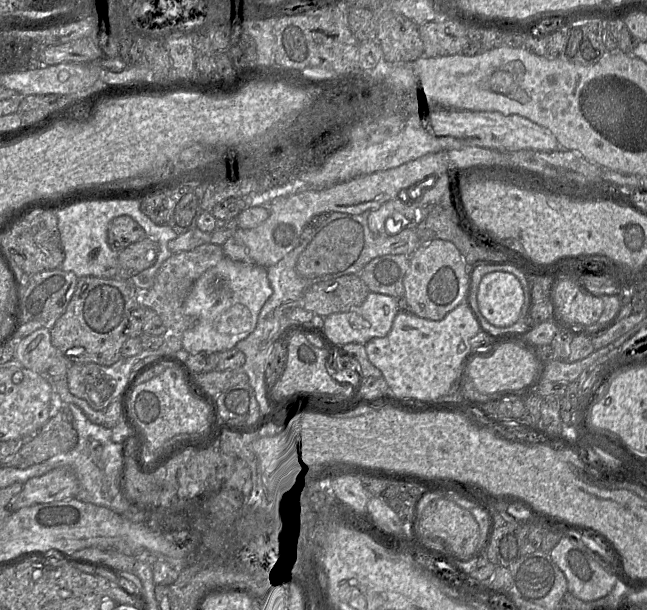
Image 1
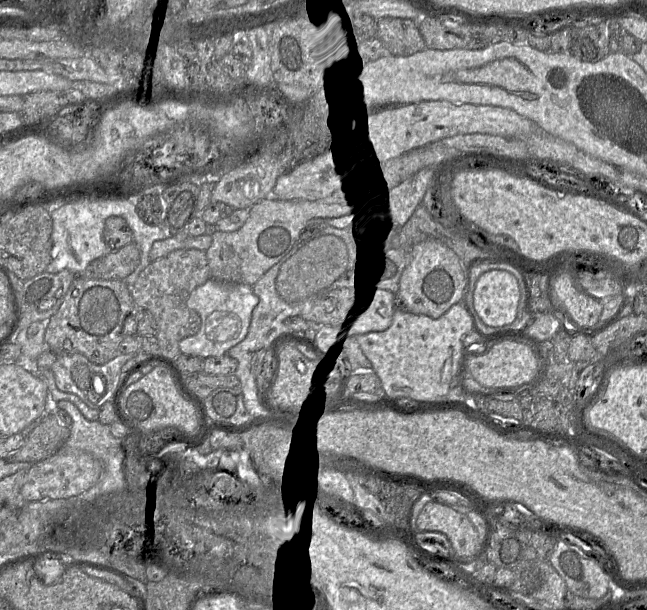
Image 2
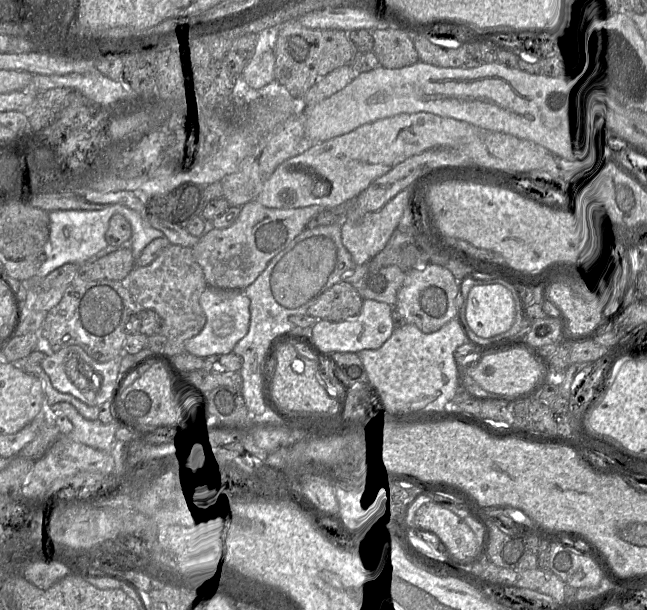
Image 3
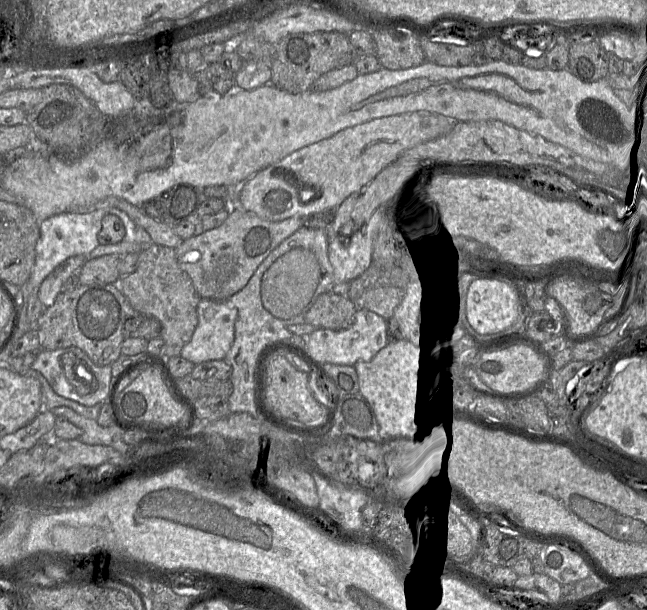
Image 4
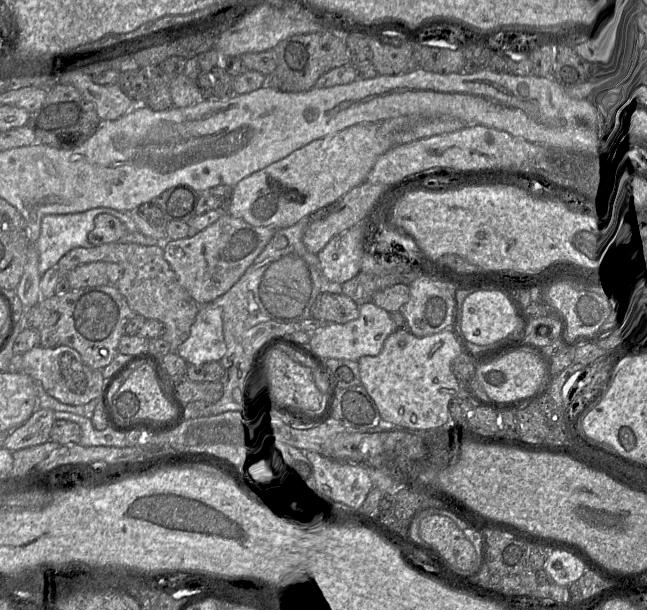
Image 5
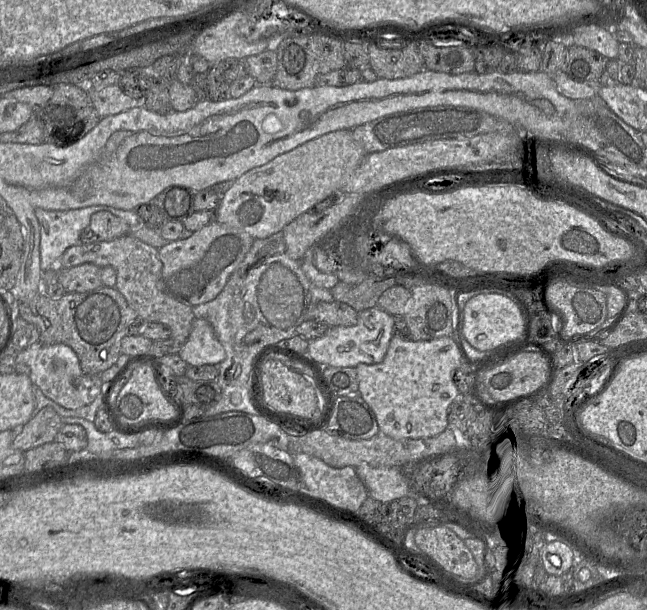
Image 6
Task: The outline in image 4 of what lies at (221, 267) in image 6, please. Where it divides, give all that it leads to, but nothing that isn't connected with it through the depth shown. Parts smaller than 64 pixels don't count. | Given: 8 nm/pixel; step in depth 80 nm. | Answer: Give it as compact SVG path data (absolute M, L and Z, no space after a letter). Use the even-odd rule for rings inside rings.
M235 208L220 226L183 240L175 248L177 262L191 278L200 298L227 300L248 283L260 263L283 240L303 225L303 218L269 221Z

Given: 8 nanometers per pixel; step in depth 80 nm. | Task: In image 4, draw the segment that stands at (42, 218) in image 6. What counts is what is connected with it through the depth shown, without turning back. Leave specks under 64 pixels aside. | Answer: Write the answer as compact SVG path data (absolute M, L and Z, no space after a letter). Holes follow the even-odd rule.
M101 207L88 213L63 212L46 218L40 224L40 235L35 247L35 263L28 279L29 285L39 288L42 281L64 260L75 255L89 255L99 244L97 236L102 219L107 214L120 218L125 227L124 240L138 244L153 243L149 233L136 224L127 213L116 207Z

